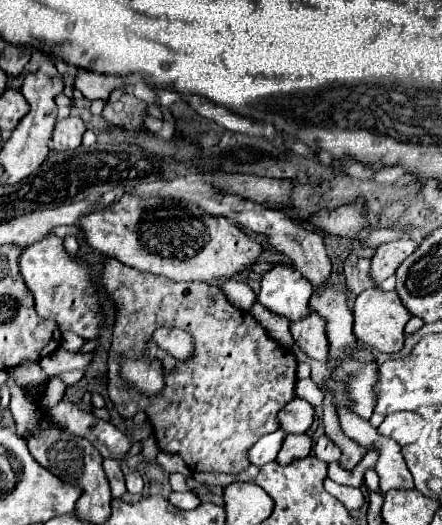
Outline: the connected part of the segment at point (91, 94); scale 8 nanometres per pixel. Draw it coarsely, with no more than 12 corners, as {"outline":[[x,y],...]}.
{"outline":[[77,71],[75,87],[89,101],[107,103],[127,77]]}

